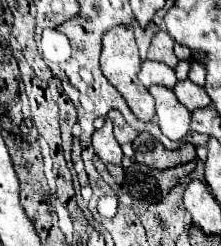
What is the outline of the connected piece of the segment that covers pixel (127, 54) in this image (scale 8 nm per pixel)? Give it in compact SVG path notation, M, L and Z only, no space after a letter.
M120 25L120 27L114 27L108 33L104 33L104 37L102 37L102 55L100 55L102 73L122 93L122 97L128 103L128 107L132 109L132 113L140 121L156 121L152 95L150 95L150 91L144 85L140 85L140 79L138 79L140 65L142 65L142 61L140 61L138 47L136 47L136 41L134 41L132 25Z

